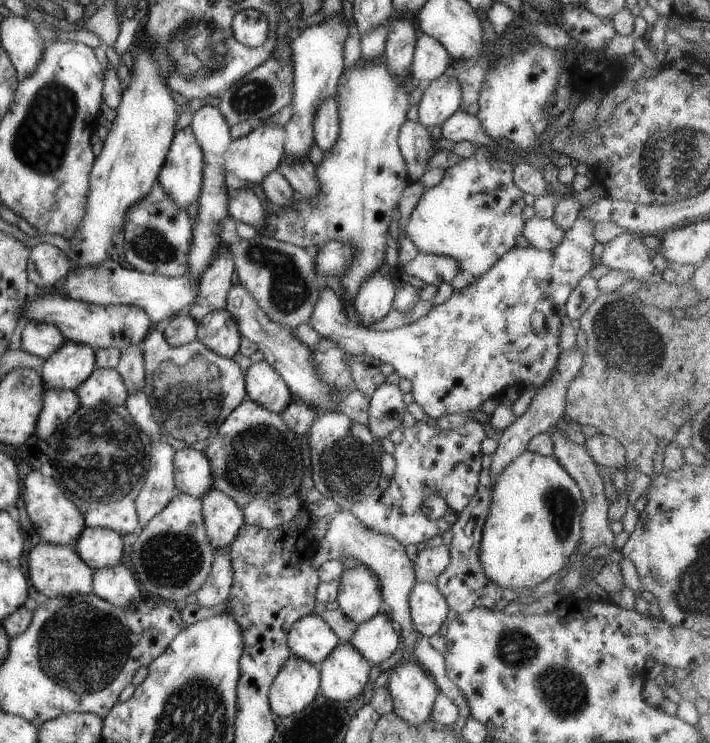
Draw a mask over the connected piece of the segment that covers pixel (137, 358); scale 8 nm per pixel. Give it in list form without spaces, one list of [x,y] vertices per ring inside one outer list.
[[[128,345],[121,350],[121,357],[116,370],[122,376],[129,394],[143,388],[144,366],[143,350],[139,345]]]

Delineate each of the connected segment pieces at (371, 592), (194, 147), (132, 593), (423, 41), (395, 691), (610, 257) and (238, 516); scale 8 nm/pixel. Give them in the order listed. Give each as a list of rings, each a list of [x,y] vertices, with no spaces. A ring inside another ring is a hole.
[[[360,563],[357,567],[351,569],[344,568],[337,594],[339,608],[357,626],[361,622],[370,620],[373,616],[383,610],[383,596],[381,593],[381,584],[375,572],[365,564]]]
[[[190,125],[175,132],[158,182],[176,204],[187,206],[198,200],[203,179],[203,150]]]
[[[122,563],[101,568],[93,574],[93,593],[118,608],[143,605],[143,595],[132,569]]]
[[[420,34],[416,41],[411,77],[427,85],[446,72],[452,64],[448,51],[434,37]]]
[[[411,659],[404,666],[392,668],[389,683],[386,685],[393,700],[393,711],[400,719],[405,720],[412,727],[419,727],[430,720],[435,698],[440,691],[432,676],[418,662]]]
[[[623,232],[603,246],[601,264],[612,271],[631,272],[633,278],[645,285],[646,276],[656,272],[656,266],[651,261],[653,253],[642,242],[642,236],[636,233]]]
[[[212,488],[202,498],[202,514],[211,547],[218,551],[231,544],[238,534],[240,527],[245,524],[244,513],[238,503],[230,496]]]

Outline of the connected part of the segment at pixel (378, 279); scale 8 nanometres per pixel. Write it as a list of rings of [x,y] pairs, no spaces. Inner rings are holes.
[[[386,268],[374,271],[362,283],[353,302],[355,315],[361,320],[362,327],[369,328],[390,312],[396,291]]]

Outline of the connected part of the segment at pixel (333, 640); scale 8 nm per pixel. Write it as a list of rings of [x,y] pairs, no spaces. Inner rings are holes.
[[[314,613],[300,617],[288,631],[292,654],[318,666],[339,642],[332,627]]]

